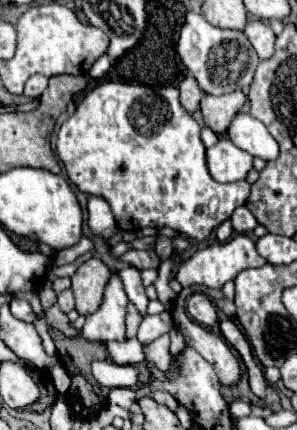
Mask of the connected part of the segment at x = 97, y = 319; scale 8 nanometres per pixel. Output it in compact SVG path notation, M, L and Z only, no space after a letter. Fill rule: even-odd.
M112 271L108 285L104 289L104 301L98 311L88 315L86 325L82 329L88 341L124 341L124 315L126 315L128 297L124 293L122 279L118 271Z

